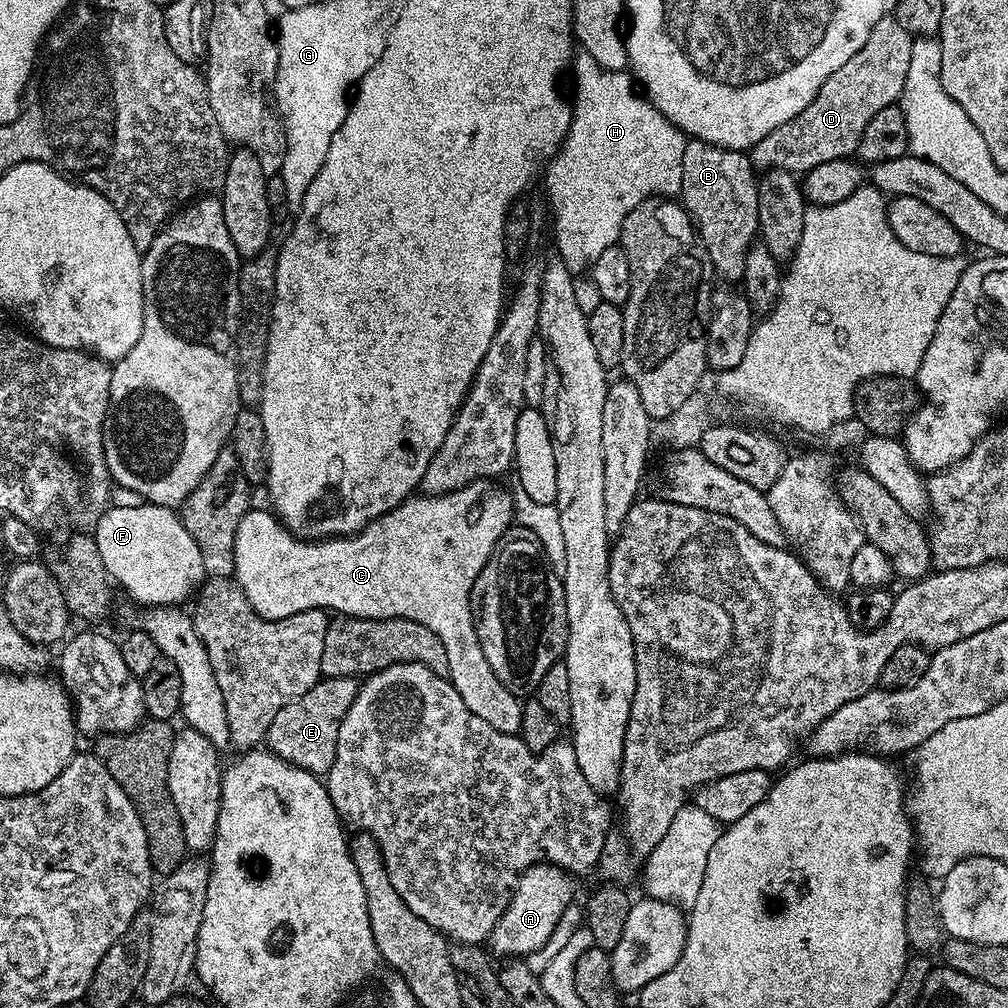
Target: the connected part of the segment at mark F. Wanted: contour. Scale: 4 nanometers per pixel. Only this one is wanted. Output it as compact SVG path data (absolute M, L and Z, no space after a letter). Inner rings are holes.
M143 502L142 504L135 506L134 508L118 508L116 506L107 507L108 510L104 511L96 522L95 530L92 530L92 537L96 541L98 546L98 552L102 557L103 565L106 566L106 570L109 577L120 587L120 585L126 590L127 594L136 602L140 603L143 607L173 607L185 603L184 600L189 598L203 585L207 579L207 572L205 570L204 563L202 562L201 550L198 549L198 544L194 541L192 535L186 530L183 519L179 516L179 513L175 509L168 507L162 507L160 504L149 504Z

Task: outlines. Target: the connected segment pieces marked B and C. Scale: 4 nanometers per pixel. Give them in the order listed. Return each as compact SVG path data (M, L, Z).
M695 138L685 143L679 199L684 211L692 217L715 275L724 279L721 281L740 282L744 279L746 254L760 231L757 183L752 161L744 152L719 148Z
M489 478L475 480L464 488L459 488L453 492L443 492L441 496L413 494L403 504L399 504L393 512L387 512L384 516L371 520L362 531L356 532L353 536L329 536L327 540L301 540L300 537L293 536L291 527L281 523L267 507L265 507L266 509L256 507L249 507L248 512L242 514L242 522L238 522L238 534L234 534L234 570L232 576L236 581L236 585L242 590L246 602L259 616L267 620L281 620L282 618L290 618L299 612L323 608L329 613L342 616L390 618L391 620L419 624L425 633L436 632L437 638L440 639L440 644L444 647L444 660L448 663L446 675L452 681L454 690L458 690L458 694L462 694L462 702L466 702L466 706L470 706L470 714L478 714L478 718L482 718L482 722L490 722L490 726L494 726L494 730L502 730L502 734L514 736L519 733L520 723L522 722L521 701L516 693L506 690L506 686L502 686L502 682L498 682L494 670L490 670L490 662L486 662L486 654L482 654L482 646L478 642L476 622L472 619L472 587L482 570L482 566L486 566L486 562L496 548L496 544L502 539L509 525L513 523L513 493L508 493L500 485L500 482Z

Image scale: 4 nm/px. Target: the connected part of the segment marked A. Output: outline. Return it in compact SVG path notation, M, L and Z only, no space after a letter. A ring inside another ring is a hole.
M535 864L533 868L526 869L508 900L502 918L498 918L494 930L488 935L486 944L491 955L496 958L527 958L534 950L541 948L550 934L554 934L564 911L573 907L572 880L569 873L555 864Z

